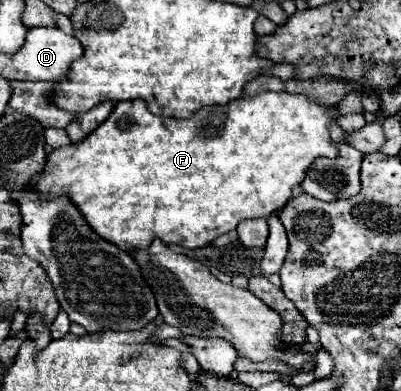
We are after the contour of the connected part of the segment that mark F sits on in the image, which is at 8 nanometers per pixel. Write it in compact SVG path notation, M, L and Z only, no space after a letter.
M264 92L264 94L252 96L252 98L250 96L236 98L226 106L206 106L206 108L198 110L196 116L186 118L186 120L156 116L146 108L144 100L118 102L114 106L114 112L106 118L106 122L100 128L96 128L94 132L90 132L82 142L52 150L46 156L44 172L40 172L40 176L36 178L32 188L42 196L42 200L52 200L56 196L68 196L68 200L72 200L72 204L76 204L76 208L80 210L80 214L88 222L88 226L98 236L108 240L110 244L116 244L116 248L120 248L120 250L126 250L126 252L144 250L144 248L148 248L148 244L152 244L154 238L162 240L164 244L180 244L184 248L204 248L218 236L234 230L242 220L266 218L272 212L280 210L292 198L292 188L304 180L304 170L318 156L334 158L338 154L336 146L332 144L330 134L328 134L328 124L336 122L338 116L332 116L330 112L332 112L332 108L324 108L324 106L308 100L306 96L296 96L296 94L286 94L286 92Z

